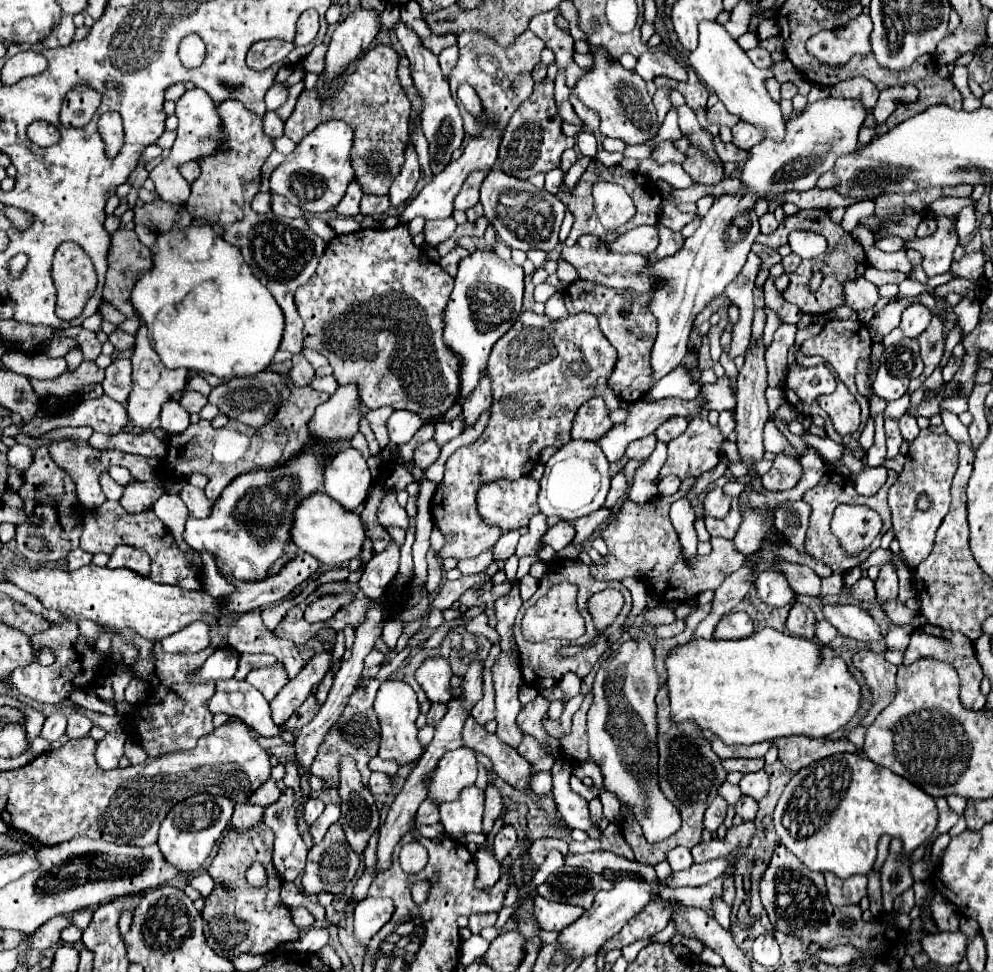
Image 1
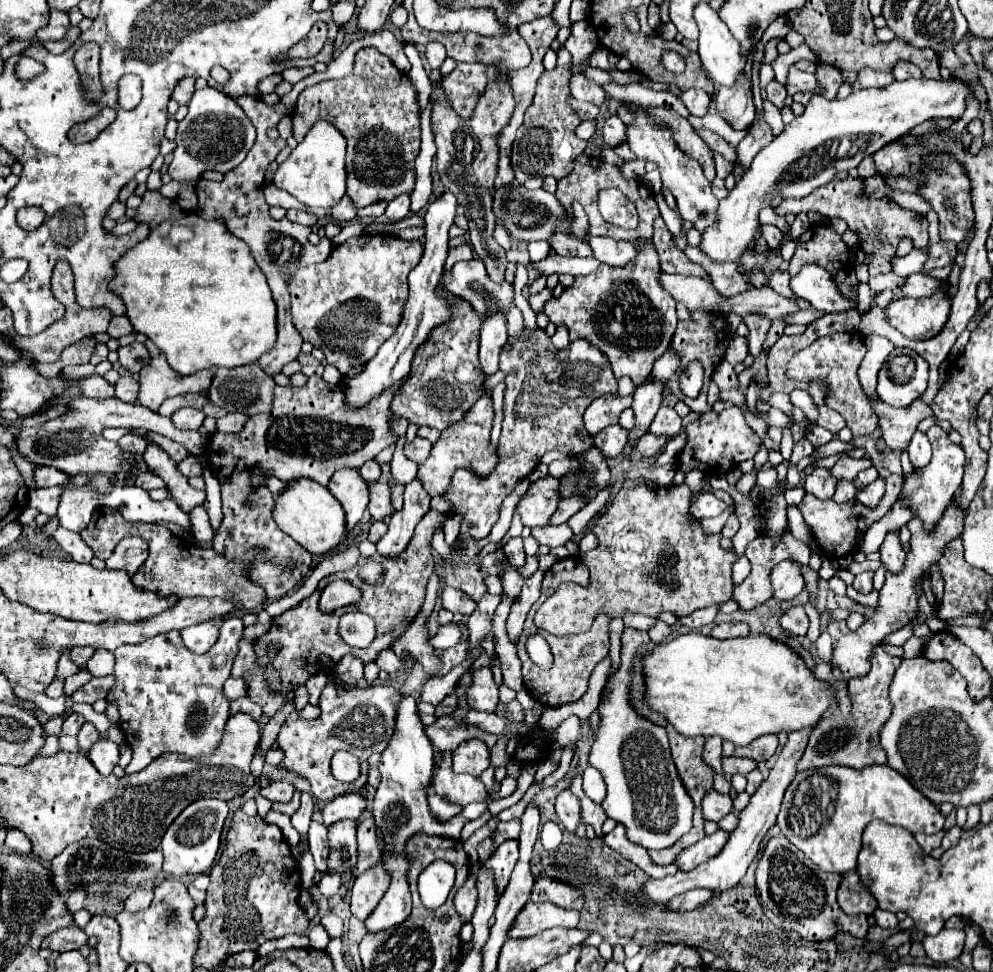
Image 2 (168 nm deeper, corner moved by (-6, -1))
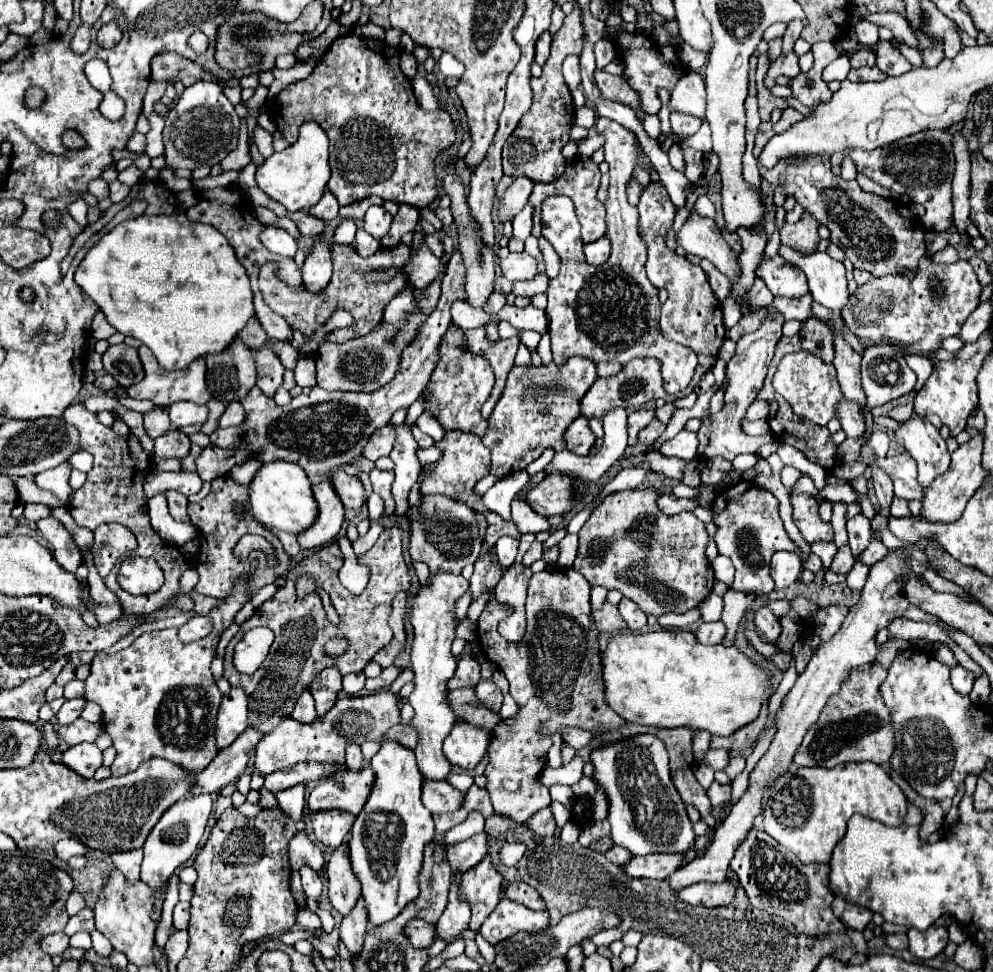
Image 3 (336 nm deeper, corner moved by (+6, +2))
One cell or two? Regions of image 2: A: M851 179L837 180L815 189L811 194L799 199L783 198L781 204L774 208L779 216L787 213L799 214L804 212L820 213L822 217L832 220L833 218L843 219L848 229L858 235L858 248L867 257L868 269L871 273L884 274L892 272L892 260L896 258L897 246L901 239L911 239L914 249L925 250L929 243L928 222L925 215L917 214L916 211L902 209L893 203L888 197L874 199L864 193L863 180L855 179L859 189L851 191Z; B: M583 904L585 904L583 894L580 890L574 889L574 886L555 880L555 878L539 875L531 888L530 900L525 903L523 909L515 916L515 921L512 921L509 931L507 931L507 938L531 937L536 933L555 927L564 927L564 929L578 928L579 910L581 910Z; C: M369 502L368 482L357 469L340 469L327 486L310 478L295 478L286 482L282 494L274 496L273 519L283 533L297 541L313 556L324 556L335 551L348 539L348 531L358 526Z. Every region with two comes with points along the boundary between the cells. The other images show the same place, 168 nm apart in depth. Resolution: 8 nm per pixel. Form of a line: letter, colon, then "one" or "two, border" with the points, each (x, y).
A: one
B: two, border (530, 900), (534, 902), (547, 901), (562, 908), (578, 910)
C: two, border (327, 486), (328, 491), (342, 508), (345, 527), (348, 530)

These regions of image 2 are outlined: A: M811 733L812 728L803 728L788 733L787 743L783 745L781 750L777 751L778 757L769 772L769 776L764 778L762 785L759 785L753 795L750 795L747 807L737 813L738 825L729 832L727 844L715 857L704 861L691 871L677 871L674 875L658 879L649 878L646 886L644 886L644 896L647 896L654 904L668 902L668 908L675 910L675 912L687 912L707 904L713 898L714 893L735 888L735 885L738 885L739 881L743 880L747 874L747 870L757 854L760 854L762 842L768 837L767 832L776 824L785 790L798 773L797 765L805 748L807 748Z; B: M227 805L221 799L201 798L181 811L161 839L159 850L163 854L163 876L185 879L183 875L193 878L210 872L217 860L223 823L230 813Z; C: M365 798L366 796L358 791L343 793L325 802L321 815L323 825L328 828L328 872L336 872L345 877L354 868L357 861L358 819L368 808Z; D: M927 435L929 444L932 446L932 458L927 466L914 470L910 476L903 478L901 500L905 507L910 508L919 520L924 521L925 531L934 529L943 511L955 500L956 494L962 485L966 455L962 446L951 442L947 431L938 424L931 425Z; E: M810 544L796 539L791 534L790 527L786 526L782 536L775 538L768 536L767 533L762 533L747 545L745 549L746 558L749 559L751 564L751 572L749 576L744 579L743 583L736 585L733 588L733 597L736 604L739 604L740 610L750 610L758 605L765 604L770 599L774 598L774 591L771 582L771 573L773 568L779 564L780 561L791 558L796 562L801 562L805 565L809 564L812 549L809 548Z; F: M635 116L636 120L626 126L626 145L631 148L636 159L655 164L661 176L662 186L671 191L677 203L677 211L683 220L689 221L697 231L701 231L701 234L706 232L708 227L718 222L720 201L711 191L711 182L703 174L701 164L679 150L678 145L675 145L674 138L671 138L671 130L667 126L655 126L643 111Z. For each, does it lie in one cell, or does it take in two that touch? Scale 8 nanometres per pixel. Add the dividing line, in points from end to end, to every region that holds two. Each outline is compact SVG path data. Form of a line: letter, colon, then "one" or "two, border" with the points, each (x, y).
A: two, border (714, 892), (710, 888), (692, 888), (676, 894), (668, 902)
B: one
C: two, border (357, 820), (344, 818), (327, 827)
D: one
E: one
F: one

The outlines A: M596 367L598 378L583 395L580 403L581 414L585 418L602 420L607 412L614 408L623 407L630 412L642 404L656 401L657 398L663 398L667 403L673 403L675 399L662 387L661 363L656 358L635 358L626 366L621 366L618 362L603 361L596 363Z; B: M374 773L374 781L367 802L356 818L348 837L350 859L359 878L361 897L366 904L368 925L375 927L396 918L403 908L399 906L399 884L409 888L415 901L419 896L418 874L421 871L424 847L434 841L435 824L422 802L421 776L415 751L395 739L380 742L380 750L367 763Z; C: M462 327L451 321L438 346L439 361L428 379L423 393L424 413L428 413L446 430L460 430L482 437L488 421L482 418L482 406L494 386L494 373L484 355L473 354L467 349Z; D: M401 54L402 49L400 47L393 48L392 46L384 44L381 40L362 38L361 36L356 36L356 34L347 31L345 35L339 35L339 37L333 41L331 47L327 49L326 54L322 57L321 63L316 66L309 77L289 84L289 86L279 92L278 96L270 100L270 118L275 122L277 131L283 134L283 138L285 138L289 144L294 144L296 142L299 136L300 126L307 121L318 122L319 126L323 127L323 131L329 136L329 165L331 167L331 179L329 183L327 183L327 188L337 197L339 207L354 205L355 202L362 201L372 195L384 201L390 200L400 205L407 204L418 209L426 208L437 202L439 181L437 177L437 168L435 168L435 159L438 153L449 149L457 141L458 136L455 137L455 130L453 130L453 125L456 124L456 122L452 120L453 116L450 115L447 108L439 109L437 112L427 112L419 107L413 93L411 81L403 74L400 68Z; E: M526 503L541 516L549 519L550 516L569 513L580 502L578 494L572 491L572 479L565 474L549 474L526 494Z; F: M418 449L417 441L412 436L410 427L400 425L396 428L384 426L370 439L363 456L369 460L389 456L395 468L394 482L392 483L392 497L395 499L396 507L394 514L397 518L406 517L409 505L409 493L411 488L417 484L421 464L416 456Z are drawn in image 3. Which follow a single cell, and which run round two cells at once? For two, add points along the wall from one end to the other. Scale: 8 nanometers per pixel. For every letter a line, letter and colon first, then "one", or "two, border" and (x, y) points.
A: two, border (622, 366), (615, 375), (598, 377)
B: one
C: one
D: one
E: one
F: two, border (395, 428), (397, 439), (389, 455)

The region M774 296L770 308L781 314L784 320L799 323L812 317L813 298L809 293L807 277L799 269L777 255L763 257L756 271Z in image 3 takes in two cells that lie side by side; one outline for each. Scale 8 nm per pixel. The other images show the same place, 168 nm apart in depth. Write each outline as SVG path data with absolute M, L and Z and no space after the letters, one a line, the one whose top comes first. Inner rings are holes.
M779 255L761 258L756 276L763 279L774 297L799 298L810 294L807 277L802 270Z
M810 294L799 298L773 297L770 308L781 314L784 320L796 320L799 323L812 317L813 298Z

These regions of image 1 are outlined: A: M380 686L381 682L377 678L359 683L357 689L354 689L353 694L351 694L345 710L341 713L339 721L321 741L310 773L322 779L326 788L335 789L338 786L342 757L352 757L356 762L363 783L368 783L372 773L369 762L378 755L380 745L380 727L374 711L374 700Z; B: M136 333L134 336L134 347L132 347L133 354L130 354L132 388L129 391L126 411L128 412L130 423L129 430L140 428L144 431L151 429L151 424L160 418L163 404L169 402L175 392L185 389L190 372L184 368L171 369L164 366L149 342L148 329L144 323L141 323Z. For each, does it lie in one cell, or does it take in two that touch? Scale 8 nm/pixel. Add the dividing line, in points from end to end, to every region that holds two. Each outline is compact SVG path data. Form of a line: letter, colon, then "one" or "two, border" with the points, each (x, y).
A: one
B: one

